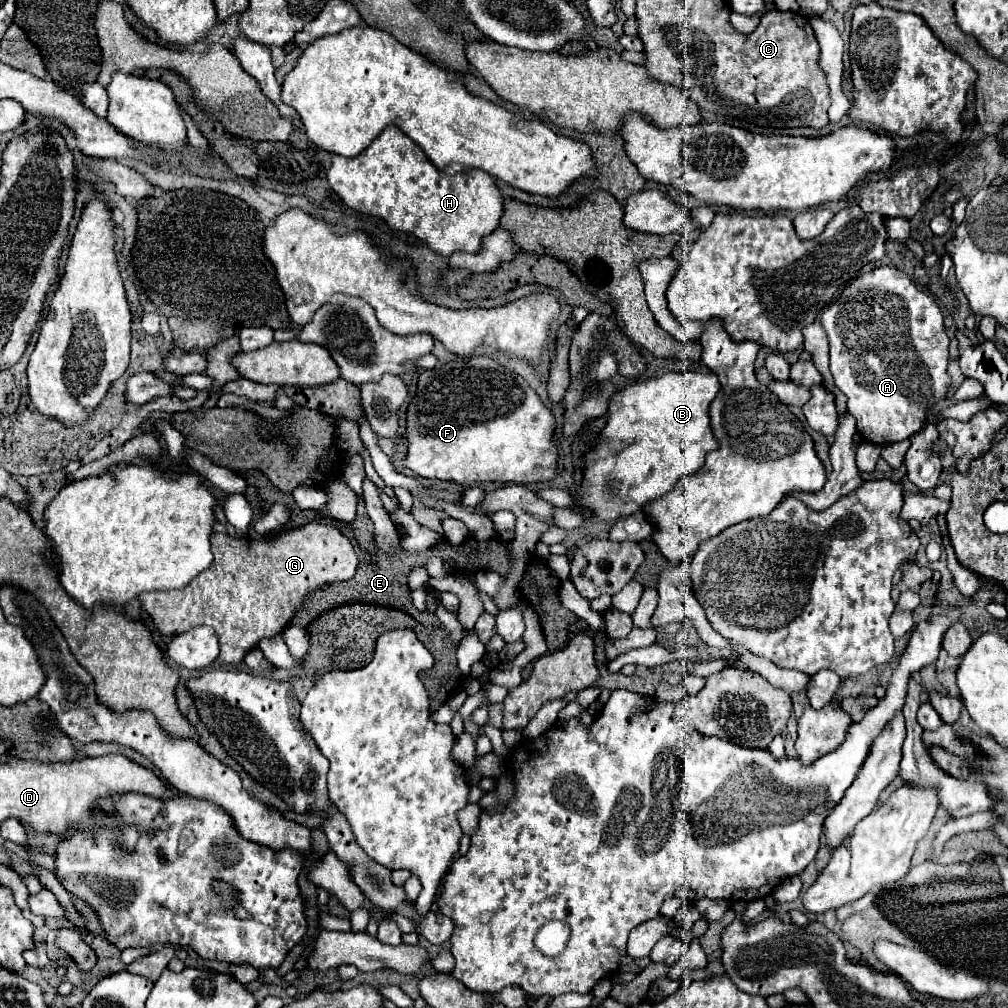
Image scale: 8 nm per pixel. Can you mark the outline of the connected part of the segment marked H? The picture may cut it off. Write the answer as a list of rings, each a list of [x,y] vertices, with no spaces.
[[[388,126],[364,152],[354,158],[346,158],[340,154],[332,154],[332,164],[328,170],[328,182],[336,194],[354,210],[370,216],[378,216],[386,220],[386,224],[394,230],[410,232],[424,240],[434,252],[442,254],[448,262],[452,252],[476,252],[480,250],[482,236],[494,232],[498,228],[498,220],[502,216],[502,194],[496,188],[496,182],[484,170],[472,168],[456,174],[440,172],[426,154],[398,128]]]

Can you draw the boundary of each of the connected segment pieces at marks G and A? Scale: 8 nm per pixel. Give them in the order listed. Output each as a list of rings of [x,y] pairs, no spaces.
[[[310,522],[298,530],[288,530],[282,536],[272,536],[270,540],[256,542],[252,538],[234,540],[228,534],[214,532],[210,536],[210,546],[214,562],[208,570],[198,574],[196,580],[188,582],[180,590],[142,594],[140,604],[142,610],[146,610],[146,614],[152,618],[158,632],[166,638],[186,634],[188,630],[198,626],[214,628],[220,642],[220,654],[210,666],[218,668],[238,668],[244,662],[246,654],[254,650],[264,638],[274,638],[282,634],[286,626],[292,624],[292,618],[304,606],[304,602],[314,590],[342,580],[350,580],[358,570],[358,554],[354,550],[352,540],[344,536],[332,522]]]
[[[880,266],[880,268],[876,268],[874,272],[868,272],[868,274],[864,274],[862,278],[854,280],[854,282],[842,292],[842,296],[840,296],[818,320],[820,320],[820,324],[822,324],[822,328],[824,328],[824,332],[826,332],[826,336],[828,336],[828,344],[830,344],[830,372],[832,372],[832,376],[834,376],[836,386],[848,396],[848,412],[850,412],[850,416],[854,416],[854,420],[856,420],[858,434],[860,434],[864,440],[868,440],[868,442],[892,444],[892,442],[906,440],[906,438],[910,438],[914,432],[922,430],[924,424],[926,424],[926,410],[928,410],[934,402],[946,398],[946,392],[948,392],[948,388],[950,388],[950,384],[952,384],[950,378],[948,378],[948,372],[946,372],[946,370],[948,370],[948,356],[950,356],[950,354],[948,354],[948,336],[946,336],[946,330],[944,330],[944,316],[942,316],[940,308],[936,306],[936,302],[934,302],[930,296],[926,296],[924,292],[920,292],[904,272],[900,272],[900,270],[892,268],[892,266]]]

